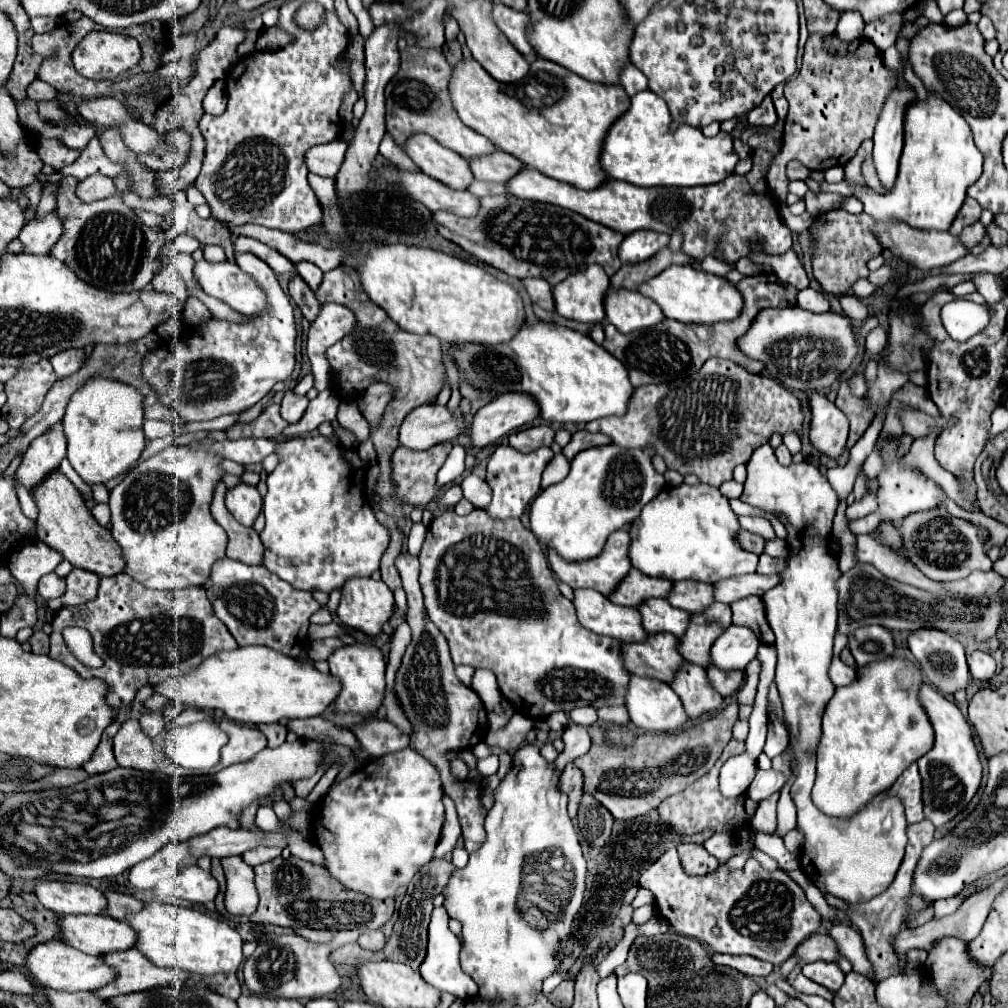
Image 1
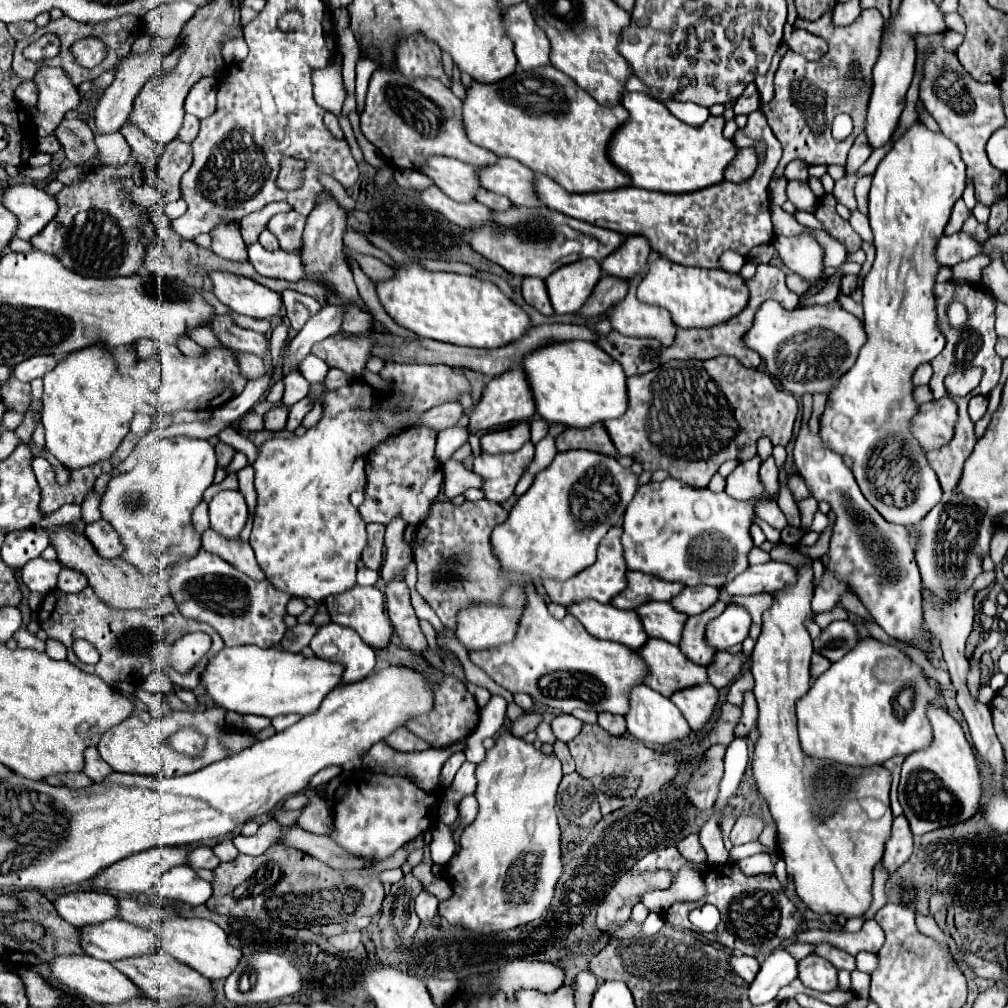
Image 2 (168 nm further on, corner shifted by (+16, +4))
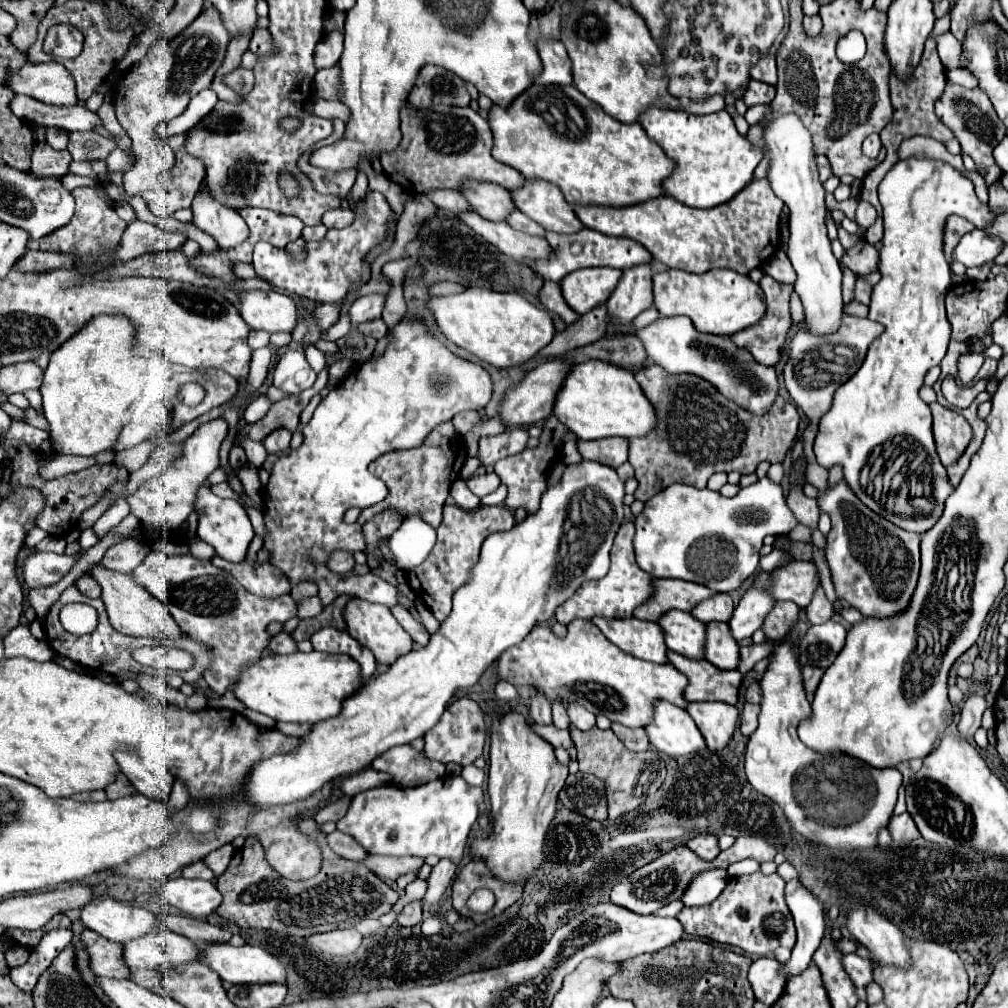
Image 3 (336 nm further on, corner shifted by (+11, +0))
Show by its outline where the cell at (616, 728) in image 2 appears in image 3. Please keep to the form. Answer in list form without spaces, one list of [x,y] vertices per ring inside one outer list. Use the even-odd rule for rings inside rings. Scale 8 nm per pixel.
[[[613,723],[611,729],[613,729],[613,733],[621,739],[621,743],[623,743],[629,751],[645,751],[645,749],[649,749],[649,745],[651,745],[645,729],[629,729],[629,727],[619,725],[619,723]]]

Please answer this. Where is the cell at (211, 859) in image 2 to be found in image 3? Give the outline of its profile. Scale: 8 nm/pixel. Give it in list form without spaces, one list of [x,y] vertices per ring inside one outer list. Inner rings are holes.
[[[197,861],[197,863],[191,863],[191,865],[183,867],[181,875],[191,877],[191,879],[205,879],[205,881],[211,881],[215,877],[213,871],[207,865],[203,865],[203,861]]]

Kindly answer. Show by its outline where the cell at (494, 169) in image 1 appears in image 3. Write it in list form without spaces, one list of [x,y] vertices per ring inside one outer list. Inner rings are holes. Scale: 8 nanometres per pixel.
[[[527,179],[525,185],[511,191],[511,195],[517,209],[537,221],[545,231],[577,233],[585,229],[573,207],[565,201],[561,189],[549,181]]]

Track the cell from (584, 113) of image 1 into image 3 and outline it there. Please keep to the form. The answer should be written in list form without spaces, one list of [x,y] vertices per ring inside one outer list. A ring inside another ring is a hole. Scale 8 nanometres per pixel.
[[[531,85],[523,95],[519,95],[513,105],[505,111],[497,105],[489,111],[489,125],[495,137],[493,157],[513,169],[517,169],[525,179],[543,179],[557,185],[563,193],[567,203],[571,205],[597,205],[597,207],[629,207],[637,203],[645,203],[649,199],[657,199],[665,195],[663,183],[665,177],[675,169],[673,161],[665,157],[663,149],[641,131],[639,123],[627,125],[617,121],[615,117],[607,115],[597,103],[589,101],[583,93],[575,87],[561,87],[561,85]],[[575,105],[587,119],[587,133],[581,133],[577,125],[567,115],[567,107]]]

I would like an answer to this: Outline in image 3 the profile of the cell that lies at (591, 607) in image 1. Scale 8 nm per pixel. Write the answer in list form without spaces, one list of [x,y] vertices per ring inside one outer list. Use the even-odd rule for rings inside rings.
[[[595,617],[593,623],[601,633],[617,645],[621,651],[645,659],[651,663],[669,663],[665,635],[659,623],[641,621],[641,619],[601,619]]]

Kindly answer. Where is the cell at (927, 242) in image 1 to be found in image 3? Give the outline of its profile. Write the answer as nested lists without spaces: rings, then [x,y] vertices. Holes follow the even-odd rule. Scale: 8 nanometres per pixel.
[[[973,229],[961,237],[959,245],[953,251],[953,259],[963,263],[965,267],[981,267],[993,261],[1003,251],[1003,247],[1005,243],[999,237]]]

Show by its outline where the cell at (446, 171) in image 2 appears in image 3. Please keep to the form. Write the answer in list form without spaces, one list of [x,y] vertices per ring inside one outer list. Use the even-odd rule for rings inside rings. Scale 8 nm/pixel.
[[[469,181],[463,189],[463,195],[473,209],[489,221],[507,221],[509,213],[515,209],[511,193],[501,185]]]

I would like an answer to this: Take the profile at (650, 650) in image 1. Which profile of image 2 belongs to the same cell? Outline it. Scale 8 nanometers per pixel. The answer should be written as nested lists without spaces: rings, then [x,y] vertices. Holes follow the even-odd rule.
[[[648,639],[636,653],[646,663],[648,675],[644,677],[644,685],[662,693],[664,697],[678,689],[708,681],[706,669],[702,665],[688,661],[680,653],[678,645],[664,639]]]

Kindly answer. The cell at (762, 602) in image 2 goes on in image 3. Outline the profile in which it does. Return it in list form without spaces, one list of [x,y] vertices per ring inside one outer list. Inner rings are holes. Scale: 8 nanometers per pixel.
[[[777,601],[773,611],[767,615],[763,623],[763,631],[767,639],[781,641],[787,637],[787,633],[797,625],[799,621],[799,607],[793,605],[793,601]]]

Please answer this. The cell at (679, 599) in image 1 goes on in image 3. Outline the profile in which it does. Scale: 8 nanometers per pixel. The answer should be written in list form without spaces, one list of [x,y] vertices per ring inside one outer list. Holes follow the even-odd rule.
[[[717,593],[715,597],[699,603],[691,611],[691,615],[697,617],[699,621],[703,621],[703,623],[709,623],[709,621],[729,621],[729,617],[733,615],[733,609],[735,609],[735,605],[733,605],[731,597],[727,593]]]

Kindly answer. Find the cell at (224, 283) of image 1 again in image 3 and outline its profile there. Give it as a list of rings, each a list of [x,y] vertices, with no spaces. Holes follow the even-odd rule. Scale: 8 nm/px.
[[[241,291],[239,313],[251,329],[291,333],[297,325],[295,301],[279,291]]]

